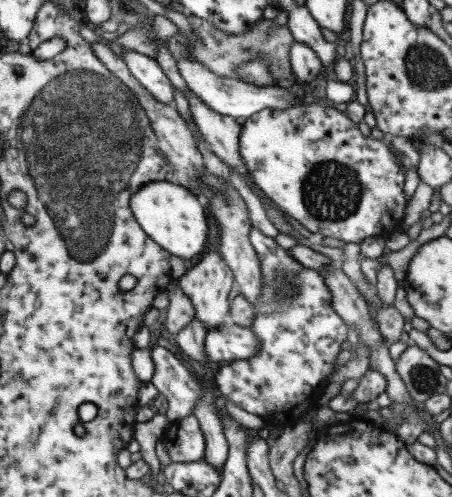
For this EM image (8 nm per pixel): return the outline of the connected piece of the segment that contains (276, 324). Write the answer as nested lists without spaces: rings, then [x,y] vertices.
[[[252,226],[248,239],[259,261],[262,282],[257,302],[253,305],[255,310],[251,329],[258,338],[258,351],[250,359],[223,365],[214,377],[215,385],[218,393],[222,395],[222,400],[229,400],[232,405],[246,413],[257,415],[266,424],[276,424],[283,429],[300,422],[302,415],[308,412],[320,397],[332,375],[336,356],[341,350],[340,345],[347,339],[347,327],[333,310],[330,290],[316,270],[300,265],[287,250],[276,244],[274,238],[264,236]]]

